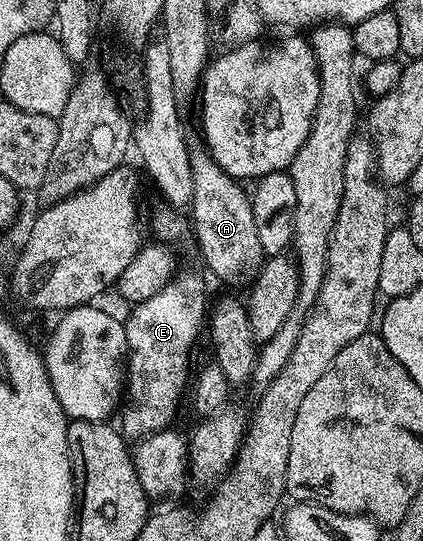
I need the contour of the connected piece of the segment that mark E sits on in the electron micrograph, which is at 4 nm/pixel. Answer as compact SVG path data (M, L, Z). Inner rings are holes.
M179 271L174 279L166 283L164 290L152 294L152 298L133 305L129 310L130 317L125 317L124 320L128 353L128 399L120 412L120 417L122 416L120 431L127 438L141 438L151 436L153 432L161 432L163 428L169 428L175 423L174 407L178 404L182 383L190 372L190 355L194 352L198 331L201 328L203 331L204 319L208 314L206 284L198 272Z

